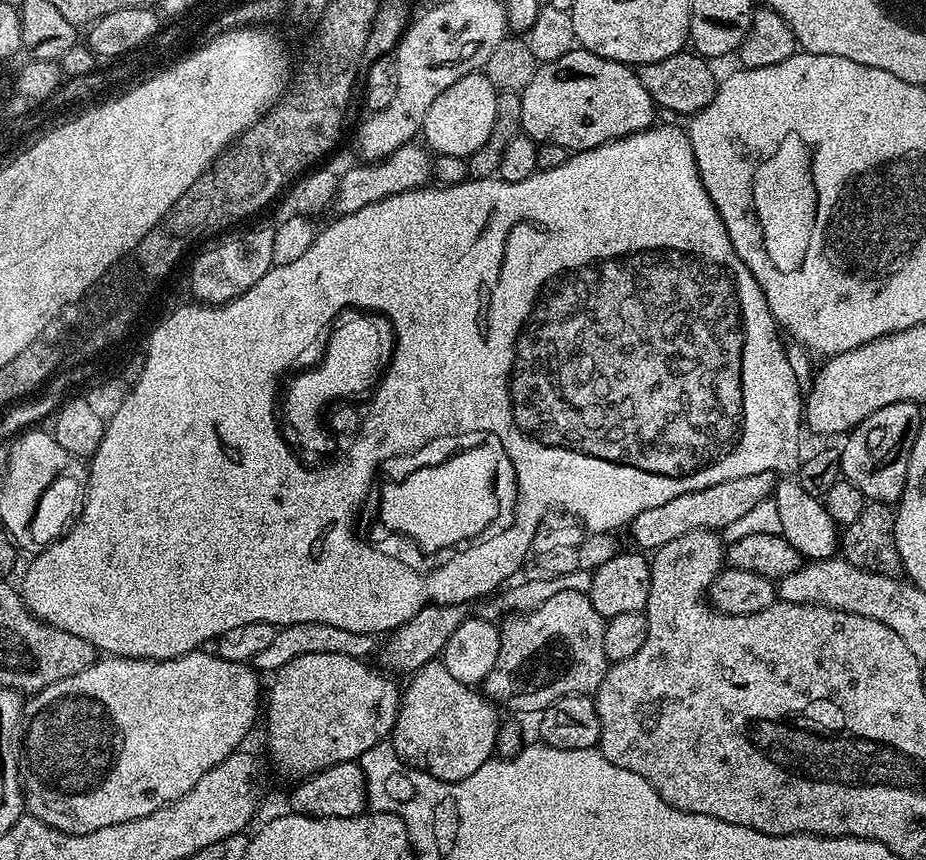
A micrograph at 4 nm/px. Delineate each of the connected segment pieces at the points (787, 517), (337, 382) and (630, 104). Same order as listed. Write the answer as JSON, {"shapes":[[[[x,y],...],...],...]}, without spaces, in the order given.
{"shapes":[[[[792,448],[790,458],[782,458],[781,464],[771,465],[777,476],[776,489],[772,499],[778,508],[778,518],[781,519],[782,530],[780,533],[798,550],[803,559],[809,561],[831,559],[839,545],[840,530],[830,518],[823,503],[803,490],[800,484],[801,463],[802,448]]],[[[352,315],[356,316],[350,317],[349,320],[341,319],[331,329],[332,345],[325,350],[320,365],[298,373],[289,382],[288,393],[285,396],[283,393],[282,396],[282,416],[283,419],[284,416],[288,419],[287,431],[290,433],[291,443],[301,461],[309,466],[319,465],[323,461],[320,459],[328,452],[328,444],[330,448],[330,432],[326,424],[324,428],[323,422],[320,421],[320,411],[331,400],[356,396],[359,392],[366,391],[379,378],[380,372],[382,376],[390,360],[389,329],[375,315]]],[[[579,46],[562,54],[562,58],[554,58],[554,62],[540,64],[530,86],[520,93],[520,101],[523,135],[540,144],[554,142],[557,146],[566,146],[572,154],[609,144],[612,140],[635,132],[645,132],[647,128],[653,127],[657,119],[655,116],[658,115],[656,104],[650,98],[646,86],[642,86],[639,75],[629,65],[619,64],[616,60],[603,60],[598,54],[587,52]]]]}

